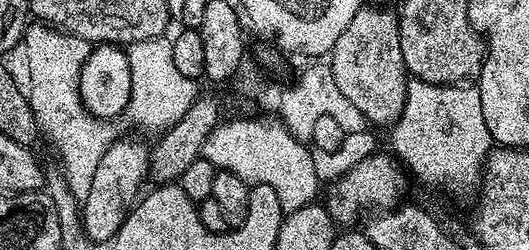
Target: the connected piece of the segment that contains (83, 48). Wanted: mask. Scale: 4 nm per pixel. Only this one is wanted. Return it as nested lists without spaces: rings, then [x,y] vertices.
[[[33,23],[26,28],[24,49],[25,61],[29,64],[29,106],[40,132],[49,136],[50,143],[61,156],[59,165],[65,171],[71,195],[83,203],[91,191],[91,179],[95,179],[99,159],[103,159],[107,147],[111,147],[119,136],[112,120],[94,117],[81,101],[81,72],[91,52],[90,42],[56,27]]]

